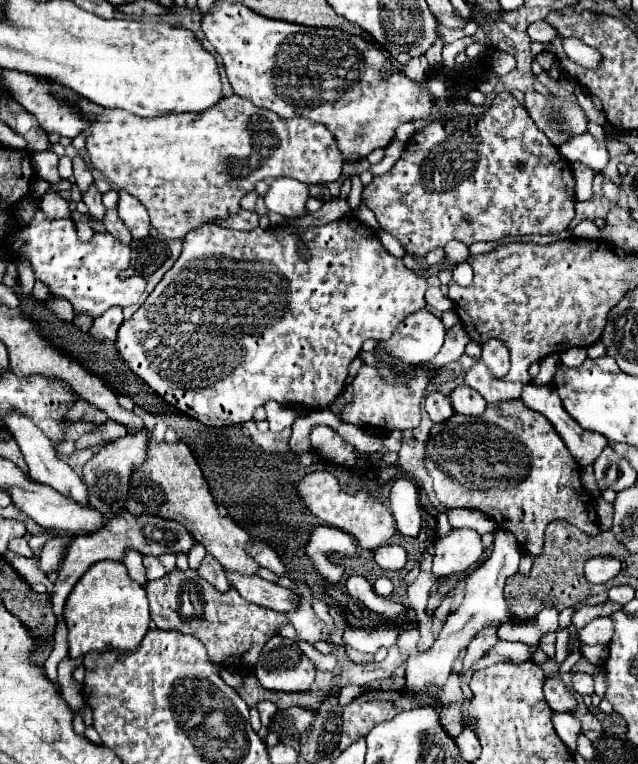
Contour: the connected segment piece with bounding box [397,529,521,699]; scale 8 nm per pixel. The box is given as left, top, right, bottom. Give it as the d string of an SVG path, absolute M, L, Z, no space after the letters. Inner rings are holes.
M497 529L491 555L487 557L485 563L481 563L477 569L473 569L465 577L463 603L459 605L459 609L453 615L447 617L445 627L443 627L441 635L437 637L437 641L433 643L433 647L425 653L417 651L417 639L419 639L417 629L403 629L403 627L399 629L397 647L405 661L405 679L407 679L405 691L427 693L429 697L437 699L437 689L447 681L447 677L451 673L451 663L455 661L455 657L459 657L461 649L465 649L475 639L475 635L483 627L487 627L487 623L509 621L509 609L507 609L507 603L503 597L503 585L505 585L507 577L517 573L519 559L521 559L521 551L519 551L519 541L515 539L515 535L511 535L509 531Z

